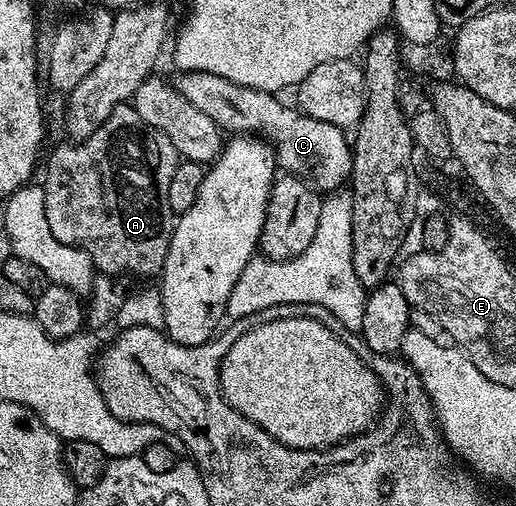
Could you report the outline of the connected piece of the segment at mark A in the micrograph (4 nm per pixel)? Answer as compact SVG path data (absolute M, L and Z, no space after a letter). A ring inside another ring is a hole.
M134 105L113 108L109 120L88 138L67 140L56 145L47 158L47 175L41 179L45 192L45 220L61 244L76 246L91 257L100 275L116 280L151 278L160 273L167 259L177 215L169 206L169 182L180 164L178 152L169 144L169 136L157 132L141 116Z

